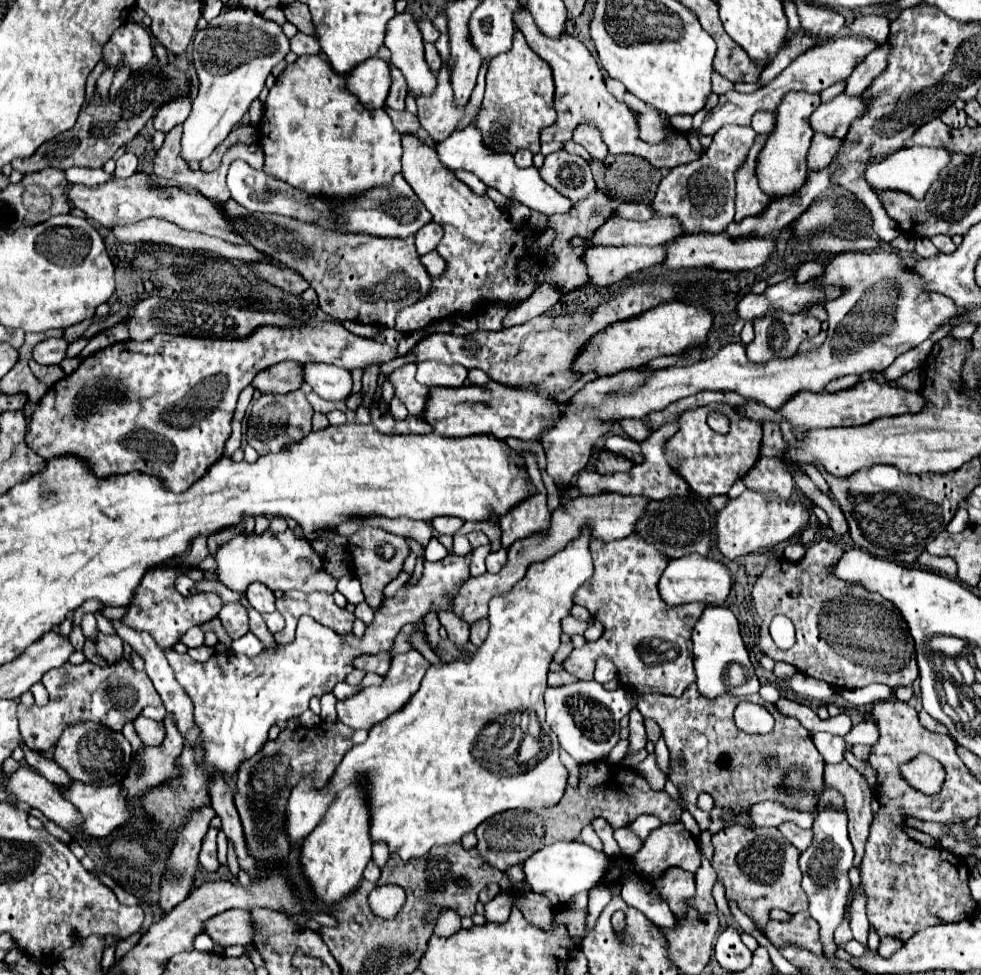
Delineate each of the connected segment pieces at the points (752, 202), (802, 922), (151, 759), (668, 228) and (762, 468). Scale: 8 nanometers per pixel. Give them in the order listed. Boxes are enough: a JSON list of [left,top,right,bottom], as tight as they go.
[[734,135,772,221],[766,911,822,955],[120,719,184,799],[594,217,684,245],[742,457,794,501]]

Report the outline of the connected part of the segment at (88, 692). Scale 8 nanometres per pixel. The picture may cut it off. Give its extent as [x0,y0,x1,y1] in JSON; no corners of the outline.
[18,659,162,753]

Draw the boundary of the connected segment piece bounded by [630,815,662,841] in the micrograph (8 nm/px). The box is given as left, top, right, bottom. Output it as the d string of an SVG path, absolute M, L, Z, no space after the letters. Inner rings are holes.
M640 815L640 819L636 819L636 823L630 825L630 829L644 841L648 837L648 833L658 829L660 825L662 825L662 821L656 815Z

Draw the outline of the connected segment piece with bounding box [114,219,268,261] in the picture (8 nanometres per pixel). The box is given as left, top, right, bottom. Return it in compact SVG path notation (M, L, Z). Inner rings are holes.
M148 219L144 223L136 223L132 227L114 227L114 235L122 243L166 243L180 249L204 249L218 253L222 257L236 257L244 261L268 261L266 255L260 255L252 245L234 247L232 243L224 243L222 239L212 239L200 233L188 233L180 227L172 227L170 223L162 223L158 219Z

